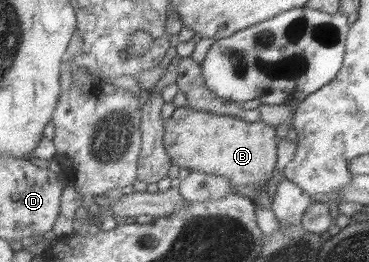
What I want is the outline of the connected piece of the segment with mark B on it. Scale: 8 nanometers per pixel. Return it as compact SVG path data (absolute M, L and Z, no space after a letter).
M189 105L179 107L173 116L166 120L165 147L172 158L172 164L179 168L188 168L191 172L200 171L209 175L218 175L242 189L249 198L255 198L268 186L275 168L277 168L277 128L263 121L245 122L241 117L221 115L193 109Z

